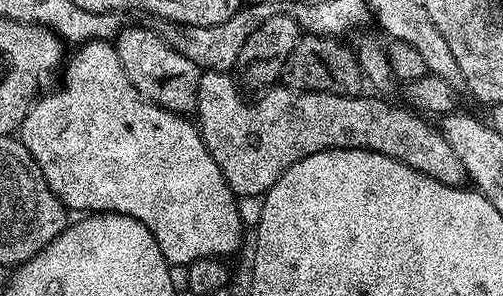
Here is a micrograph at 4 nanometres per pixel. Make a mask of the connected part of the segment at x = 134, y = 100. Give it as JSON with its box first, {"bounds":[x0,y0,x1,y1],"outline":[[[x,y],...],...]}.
{"bounds":[21,40,243,267],"outline":[[[110,40],[84,41],[76,49],[79,50],[72,57],[70,54],[69,60],[62,70],[63,86],[56,93],[49,94],[48,97],[46,95],[40,96],[31,106],[31,110],[27,112],[27,118],[23,120],[21,126],[22,143],[35,156],[36,163],[42,167],[49,187],[59,196],[64,206],[70,207],[72,210],[75,208],[83,209],[79,211],[118,211],[120,214],[136,217],[138,221],[148,225],[152,233],[158,236],[159,248],[162,249],[172,266],[183,265],[182,267],[187,267],[191,262],[199,261],[203,257],[218,258],[223,255],[219,253],[233,252],[239,245],[239,236],[243,233],[242,227],[239,226],[239,209],[235,206],[237,197],[227,185],[221,167],[215,162],[215,156],[207,150],[202,132],[197,128],[196,122],[194,120],[191,120],[192,122],[186,121],[183,115],[164,106],[156,105],[154,101],[140,93],[138,87],[131,82],[127,67],[123,65],[118,51]]]}

